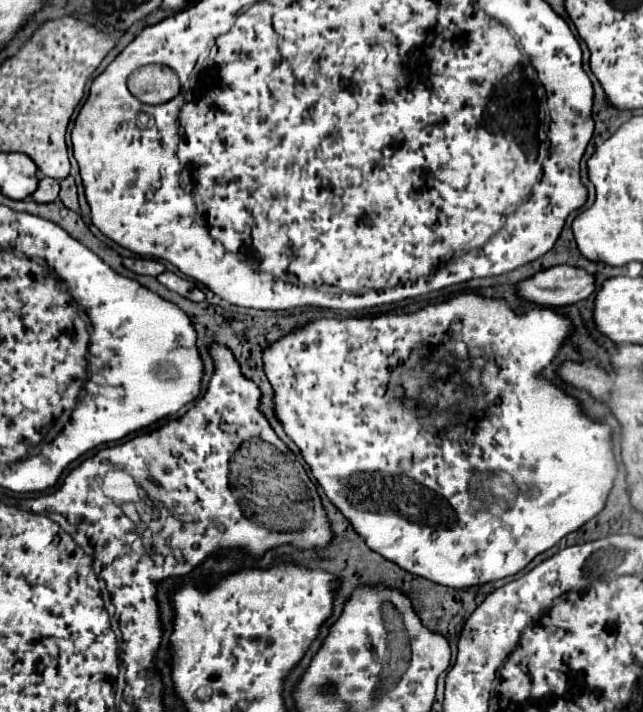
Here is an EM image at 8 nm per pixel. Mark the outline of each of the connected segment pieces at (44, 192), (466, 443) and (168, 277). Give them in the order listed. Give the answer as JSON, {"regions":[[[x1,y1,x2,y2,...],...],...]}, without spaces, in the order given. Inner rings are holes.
{"regions":[[[42,177,42,179,38,179,38,189,32,193,32,199,36,203,50,203,50,201,58,199,58,191,60,191,60,185,56,179]],[[458,295,458,297,454,297,454,299,450,299,450,301,446,301,446,303,440,303,440,305,428,305,428,307,424,307,422,311,418,311,418,313,411,314,403,314,403,315,393,315,393,314,380,314,373,317,349,317,346,319,318,319,318,321,312,321,312,323,308,323,304,329,296,329,296,331,292,331,292,333,288,333,288,335,284,335,280,341,276,341,274,345,270,345,266,351,264,351,264,371,266,371,266,375,268,375,268,381,272,383,272,387,274,387,274,407,276,407,276,415,278,415,278,419,280,419,280,423,284,425,284,429,286,429,286,433,288,433,288,437,300,447,300,451,302,451,302,455,304,455,304,461,308,463,309,469,316,477,316,481,320,483,320,487,326,491,326,495,328,495,328,499,344,513,344,517,348,517,348,521,352,523,352,527,356,529,356,533,360,533,364,539,366,539,366,545,372,549,372,551,376,551,376,553,380,553,382,557,386,557,386,559,390,559,390,561,394,561,396,565,400,565,402,569,406,569,406,571,410,571,410,573,416,573,416,575,420,575,420,577,426,577,426,579,430,579,430,581,434,581,434,583,440,583,440,585,446,585,446,587,454,587,454,589,462,589,462,587,472,587,472,585,480,585,480,583,488,583,488,581,496,581,496,579,504,579,504,577,508,577,508,575,514,575,514,573,518,573,520,569,524,569,538,553,542,553,542,551,546,551,548,547,552,547,552,545,556,545,562,537,566,537,568,533,572,533,572,531,576,531,576,529,580,529,586,521,590,521,594,515,598,515,600,513,600,509,604,507,604,503,606,503,606,497,608,497,608,491,612,489,612,483,614,483,614,477,616,477,616,461,614,461,614,455,612,455,612,443,610,443,610,427,608,425,600,425,600,423,596,423,594,419,590,419,590,417,586,417,584,413,582,413,582,409,580,409,580,405,578,405,578,401,576,399,572,399,572,397,568,397,562,389,558,389,552,381,546,381,546,379,540,379,540,377,536,377,536,373,540,373,540,369,544,369,544,365,548,365,552,359,554,359,554,355,558,353,558,349,560,349,560,345,562,345,562,341,568,337,572,333,572,323,570,323,570,319,566,317,566,315,560,315,560,313,554,313,552,309,544,309,544,307,534,307,534,309,530,309,530,311,526,311,526,313,514,313,514,311,510,311,508,309,508,305,504,305,504,301,502,299,484,299,484,297,478,297,478,295],[448,339,456,339,456,341,464,341,466,345,468,345,468,353,470,353,470,357,472,358,482,358,484,361,494,361,496,363,496,367,498,367,498,391,500,391,500,395,498,395,498,401,493,405,488,406,484,410,484,414,478,414,471,416,467,419,467,416,463,416,463,420,460,424,465,431,465,435,460,437,460,441,458,443,452,443,448,437,446,437,446,433,438,433,438,435,434,435,434,433,430,433,430,431,424,431,424,427,422,427,422,417,424,417,424,409,420,407,420,405,416,405,410,397,406,397,404,395,404,391,398,387,398,385,394,385,394,383,390,383,390,367,392,365,400,365,400,363,404,363,404,361,408,361,408,357,410,357,410,353,416,349,416,347,420,347,420,345,430,345,430,347,440,347,442,343,446,343]],[[164,271,156,277,164,287,168,287,170,291,176,291,178,295,190,299,190,301,204,301,204,293,200,291,200,287,192,281,192,279,184,279,184,277,178,277,176,273,170,273,170,271]]]}

